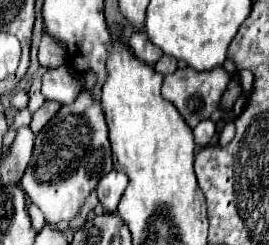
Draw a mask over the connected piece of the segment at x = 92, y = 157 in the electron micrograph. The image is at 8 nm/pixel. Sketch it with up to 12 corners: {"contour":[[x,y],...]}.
{"contour":[[100,102],[40,130],[22,188],[48,224],[72,220],[112,170]]}

